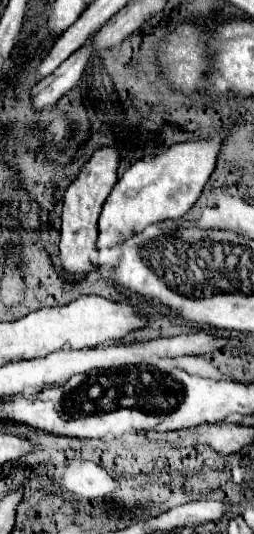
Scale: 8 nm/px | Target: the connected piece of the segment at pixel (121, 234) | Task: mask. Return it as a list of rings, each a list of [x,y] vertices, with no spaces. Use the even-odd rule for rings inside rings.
[[[210,137],[200,141],[186,141],[166,149],[148,161],[136,161],[114,185],[110,197],[104,203],[102,215],[98,219],[98,239],[96,249],[112,249],[124,239],[138,235],[148,225],[168,219],[180,219],[200,197],[208,177],[216,167],[216,157],[222,137]]]

